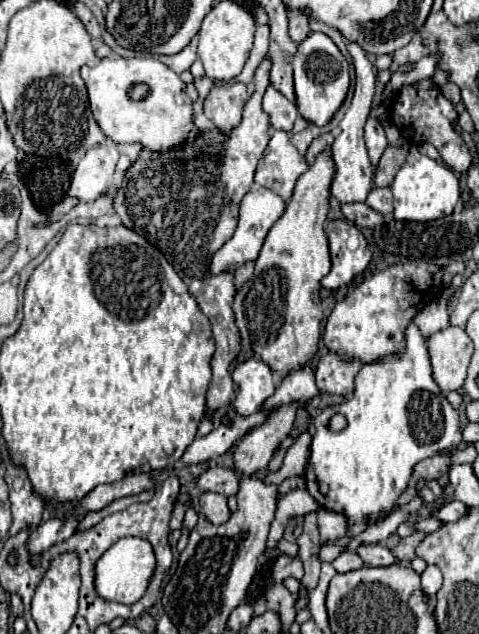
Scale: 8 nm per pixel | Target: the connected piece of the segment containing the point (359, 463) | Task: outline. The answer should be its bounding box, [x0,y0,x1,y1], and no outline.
[306,323,462,523]

